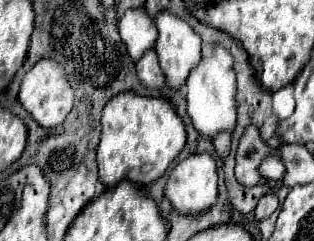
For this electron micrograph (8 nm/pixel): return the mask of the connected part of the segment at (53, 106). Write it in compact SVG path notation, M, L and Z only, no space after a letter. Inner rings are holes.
M42 58L34 64L32 70L26 72L22 84L20 84L20 94L18 100L22 102L22 106L32 114L32 118L42 126L42 128L54 128L60 126L64 122L64 118L68 116L68 112L72 110L72 102L74 102L74 90L64 74L64 68L50 58Z

